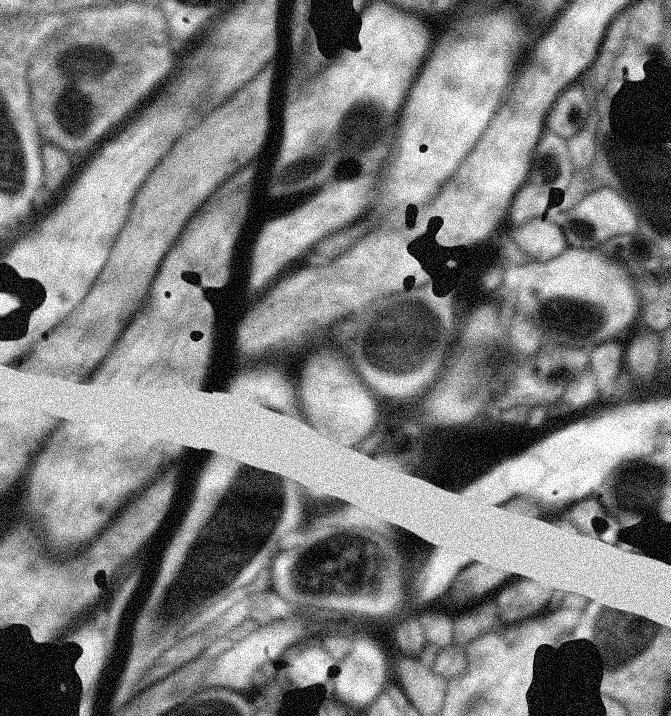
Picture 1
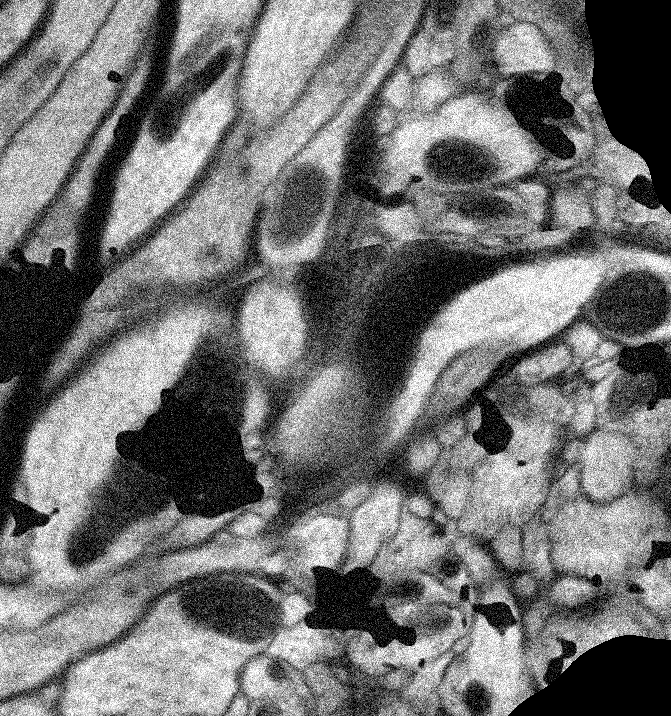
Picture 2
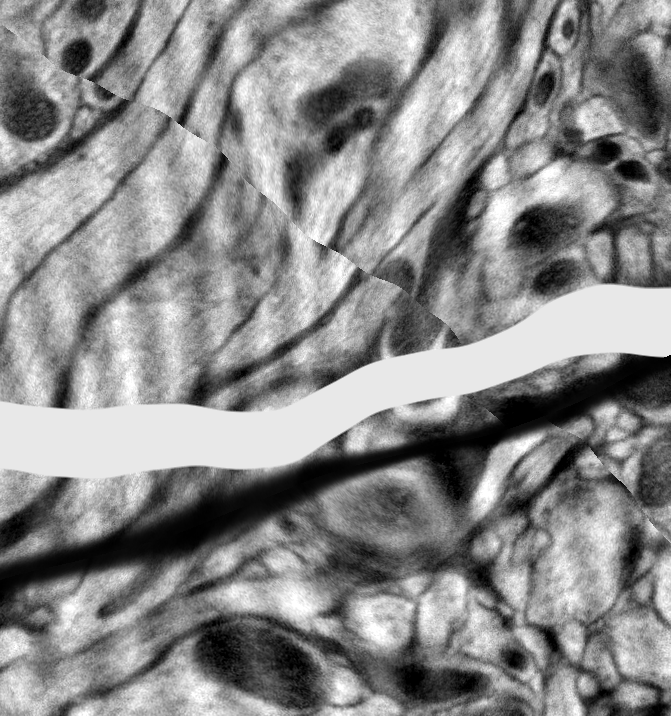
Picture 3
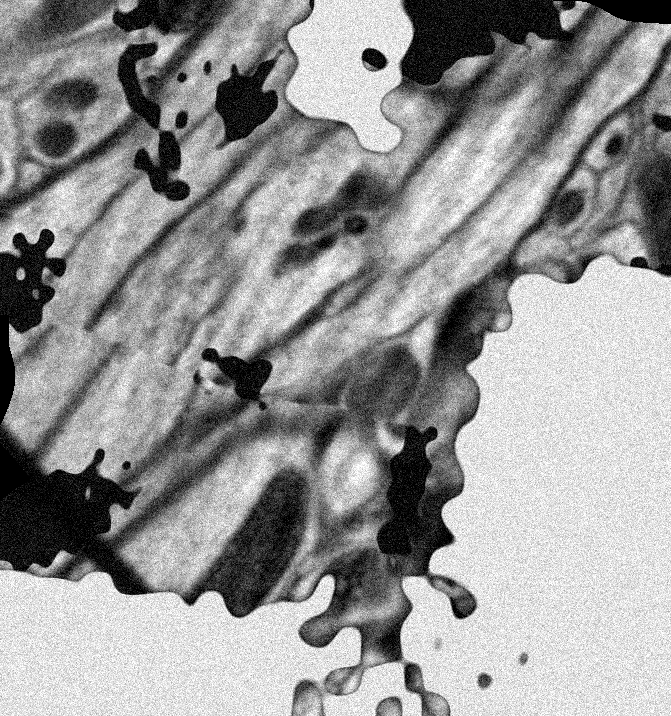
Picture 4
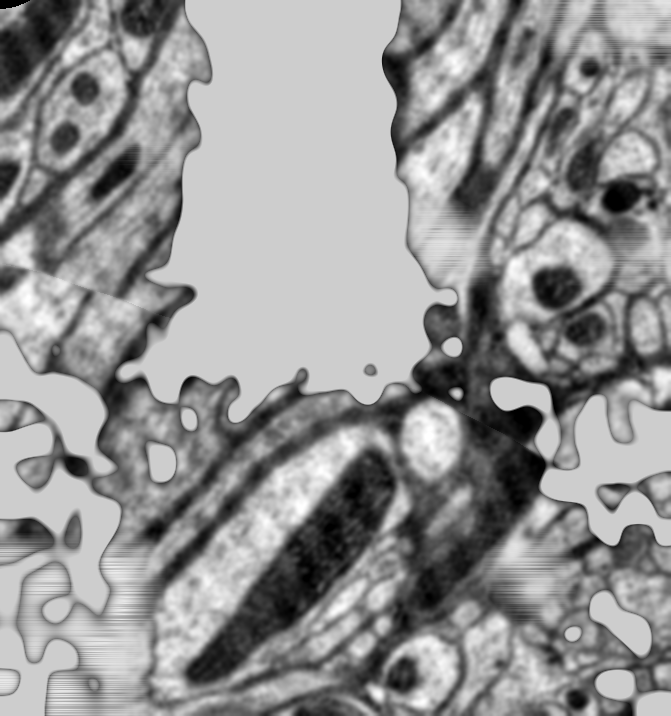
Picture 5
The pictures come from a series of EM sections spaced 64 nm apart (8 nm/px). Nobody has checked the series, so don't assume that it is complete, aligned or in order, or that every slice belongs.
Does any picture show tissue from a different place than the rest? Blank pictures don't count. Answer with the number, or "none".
none

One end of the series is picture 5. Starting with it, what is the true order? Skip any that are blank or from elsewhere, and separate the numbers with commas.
5, 2, 3, 4, 1

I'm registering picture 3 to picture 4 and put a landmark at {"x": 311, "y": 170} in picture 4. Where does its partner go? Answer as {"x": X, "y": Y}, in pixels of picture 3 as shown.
{"x": 299, "y": 44}

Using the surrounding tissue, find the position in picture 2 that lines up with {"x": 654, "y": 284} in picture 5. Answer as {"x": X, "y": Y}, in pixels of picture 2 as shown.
{"x": 582, "y": 182}

